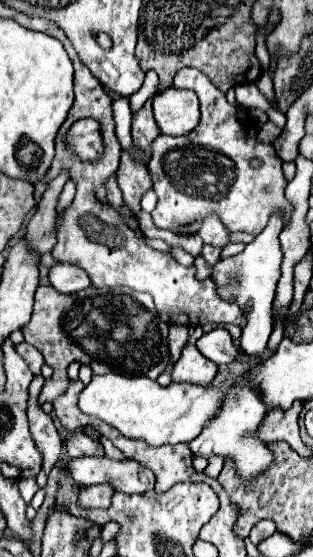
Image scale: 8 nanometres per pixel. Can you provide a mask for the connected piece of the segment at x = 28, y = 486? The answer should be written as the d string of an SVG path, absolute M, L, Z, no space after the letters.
M23 478L23 480L19 480L17 484L19 484L19 492L21 492L23 500L29 504L29 502L31 502L31 498L33 498L33 494L39 490L39 486L37 486L35 478Z

